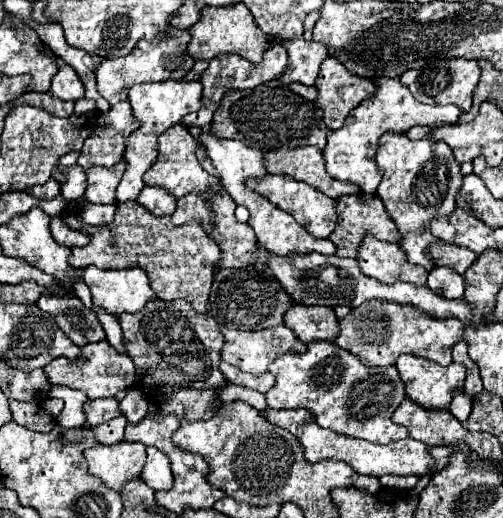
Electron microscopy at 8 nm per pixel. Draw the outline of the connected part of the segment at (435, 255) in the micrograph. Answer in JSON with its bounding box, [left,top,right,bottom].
[429,240,477,274]

